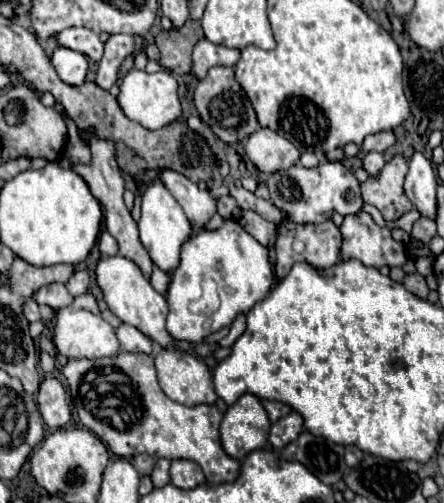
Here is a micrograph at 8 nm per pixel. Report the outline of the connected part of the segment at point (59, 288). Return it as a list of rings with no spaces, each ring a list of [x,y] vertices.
[[[59,282],[49,284],[49,286],[45,286],[45,288],[39,288],[39,290],[33,294],[33,298],[35,298],[37,304],[47,304],[47,306],[51,306],[53,310],[65,308],[65,306],[69,306],[69,304],[73,302],[73,296],[69,296],[65,284],[59,284]]]

